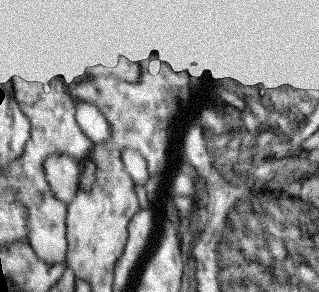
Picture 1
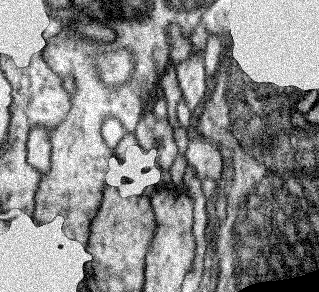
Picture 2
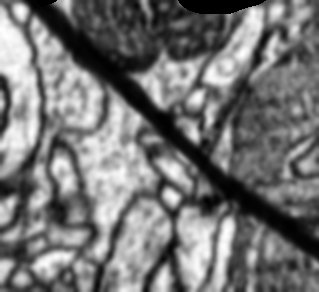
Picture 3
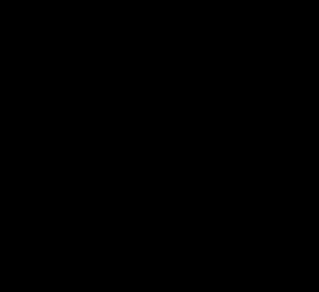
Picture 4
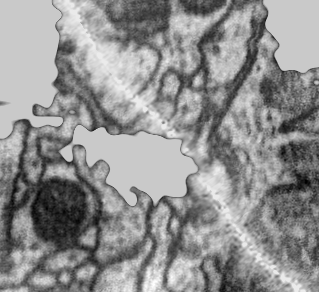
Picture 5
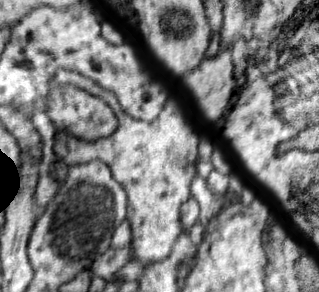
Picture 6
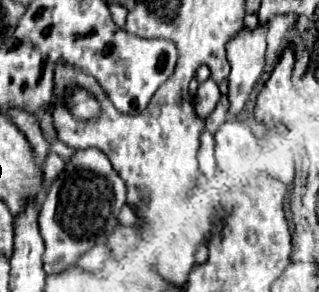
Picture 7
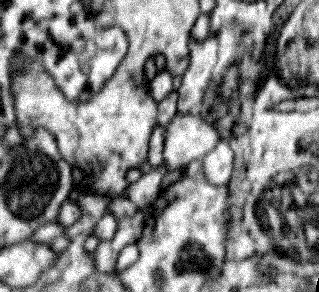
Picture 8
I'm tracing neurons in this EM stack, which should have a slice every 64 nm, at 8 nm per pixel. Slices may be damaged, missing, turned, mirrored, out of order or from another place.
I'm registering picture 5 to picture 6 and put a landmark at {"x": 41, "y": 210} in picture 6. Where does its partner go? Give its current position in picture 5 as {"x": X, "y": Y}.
{"x": 20, "y": 194}

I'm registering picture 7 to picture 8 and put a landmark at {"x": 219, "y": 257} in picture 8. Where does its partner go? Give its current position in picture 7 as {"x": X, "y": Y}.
{"x": 292, "y": 252}

